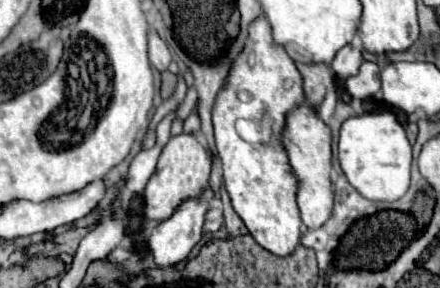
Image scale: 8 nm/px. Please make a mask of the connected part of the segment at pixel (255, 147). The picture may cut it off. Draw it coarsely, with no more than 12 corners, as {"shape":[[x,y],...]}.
{"shape":[[265,16],[213,104],[233,210],[289,256],[297,178],[281,148],[303,80]]}

